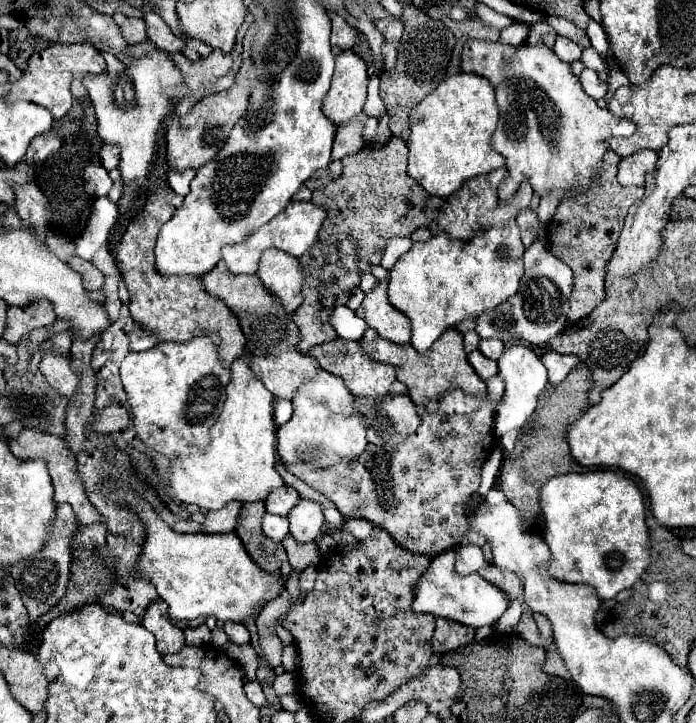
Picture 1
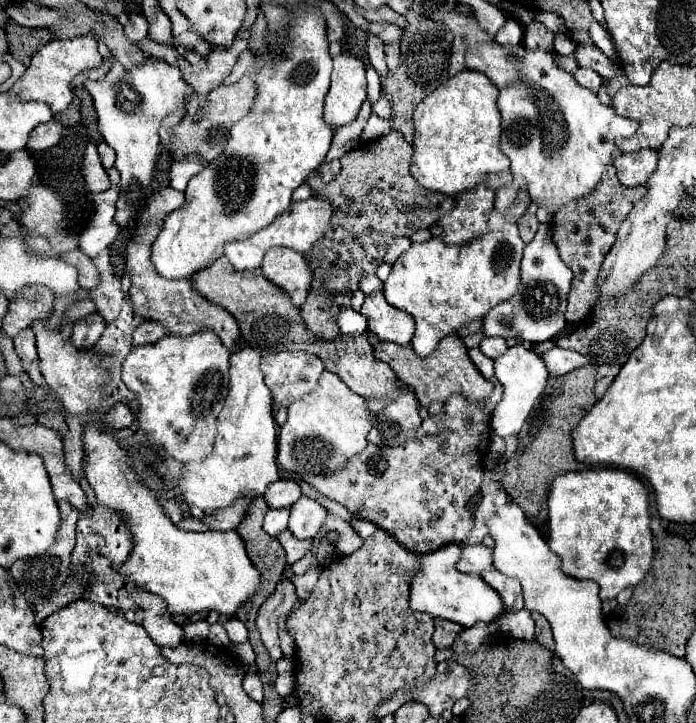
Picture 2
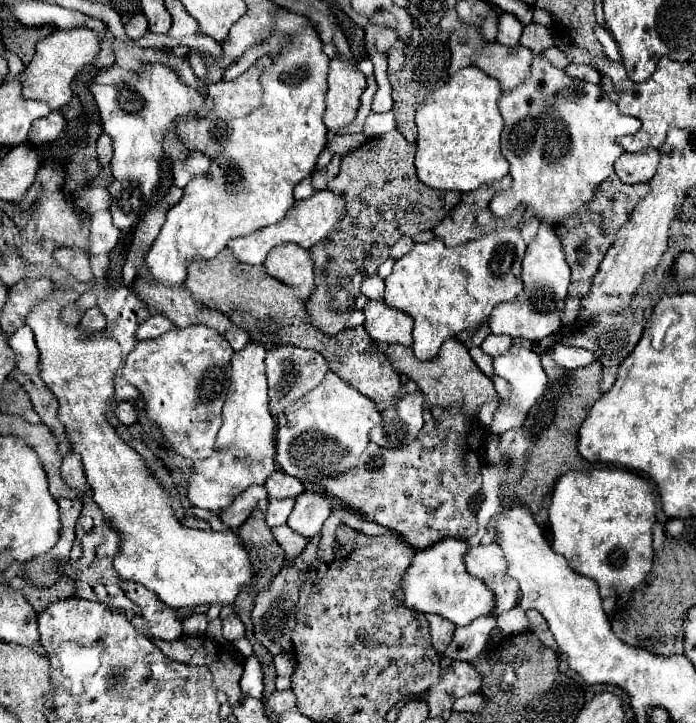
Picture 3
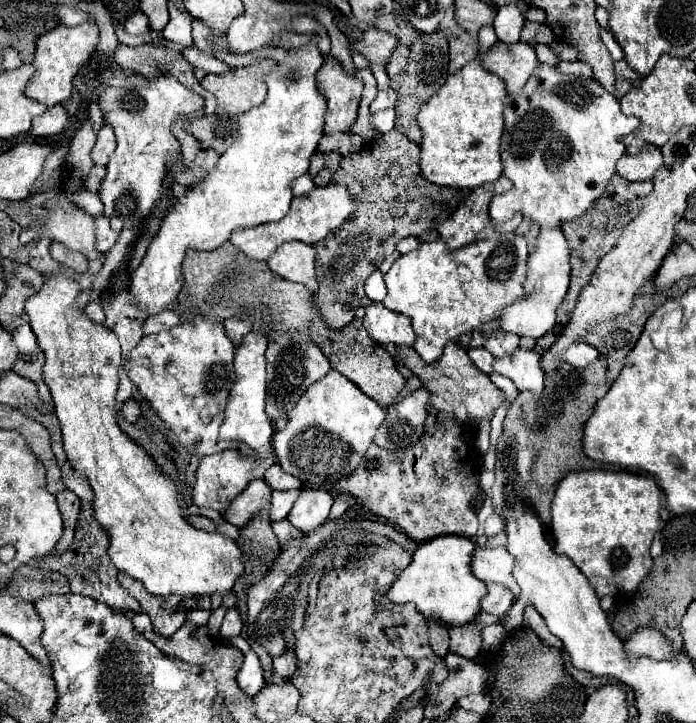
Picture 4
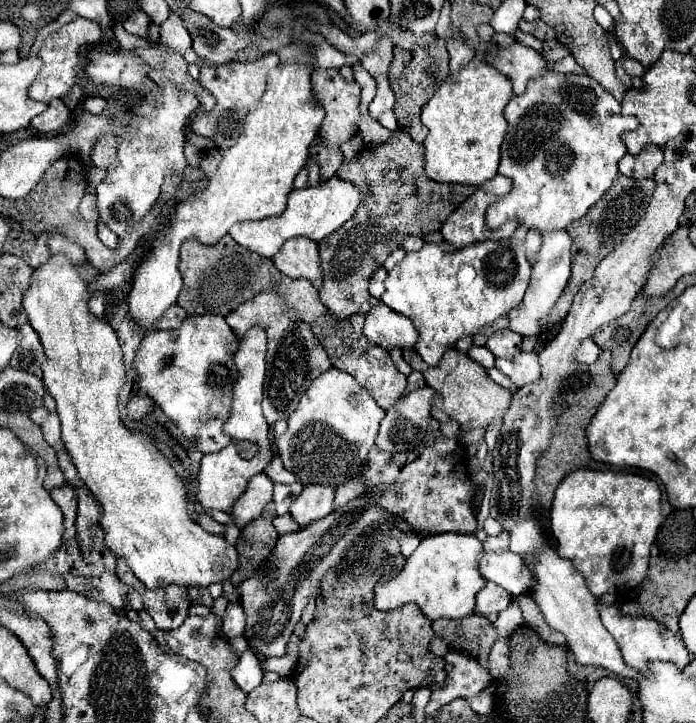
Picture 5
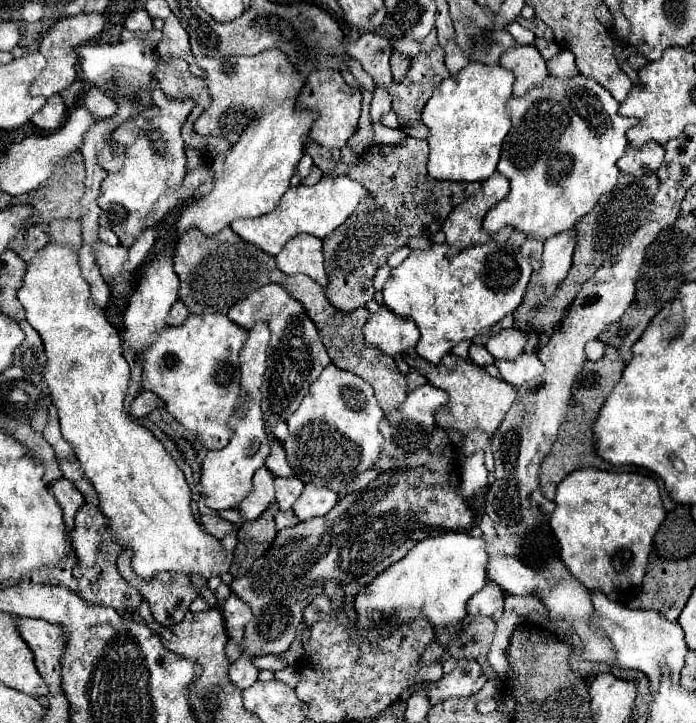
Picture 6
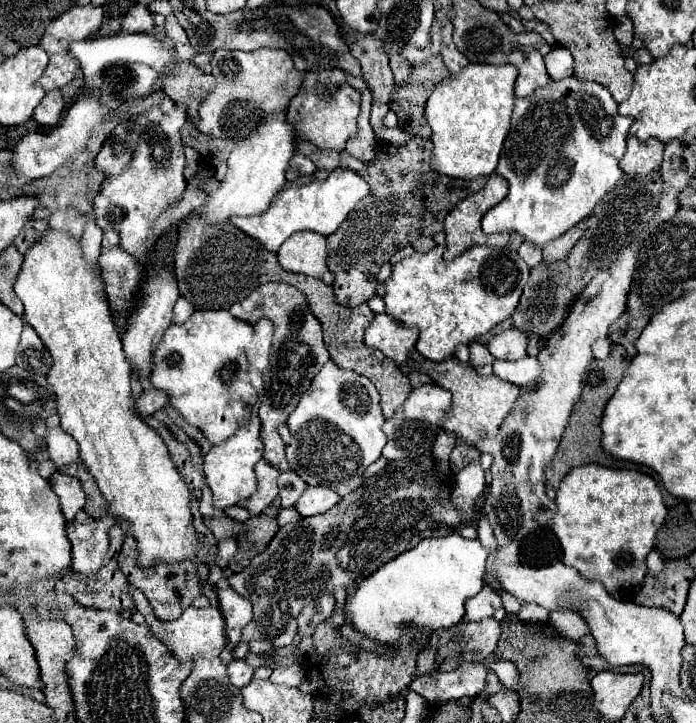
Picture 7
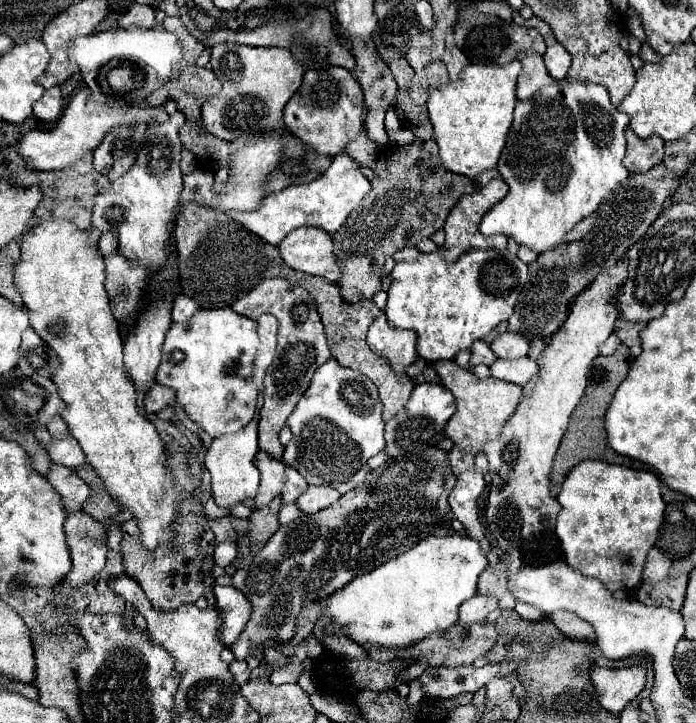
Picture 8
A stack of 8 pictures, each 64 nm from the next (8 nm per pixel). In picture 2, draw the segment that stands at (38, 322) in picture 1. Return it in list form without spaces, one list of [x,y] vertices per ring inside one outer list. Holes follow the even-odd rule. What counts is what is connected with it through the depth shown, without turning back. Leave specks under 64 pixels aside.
[[[42,286],[34,290],[22,290],[14,302],[8,306],[8,314],[2,320],[2,332],[8,338],[16,338],[20,330],[30,328],[36,320],[48,320],[54,312],[54,296]]]

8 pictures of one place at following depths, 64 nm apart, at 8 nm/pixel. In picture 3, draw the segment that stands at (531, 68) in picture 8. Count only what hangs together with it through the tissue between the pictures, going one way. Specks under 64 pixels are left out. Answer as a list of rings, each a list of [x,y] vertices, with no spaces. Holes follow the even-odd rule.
[[[488,42],[480,50],[474,52],[472,64],[478,66],[488,76],[496,78],[502,90],[512,90],[522,84],[526,74],[530,72],[532,52],[524,46],[508,48],[498,42]]]

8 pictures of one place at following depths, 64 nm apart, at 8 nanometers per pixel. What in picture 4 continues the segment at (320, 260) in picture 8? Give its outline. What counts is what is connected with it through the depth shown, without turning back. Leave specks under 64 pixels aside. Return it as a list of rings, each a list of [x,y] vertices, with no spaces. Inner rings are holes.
[[[286,242],[266,260],[270,270],[290,282],[304,284],[310,292],[318,290],[314,274],[314,248],[304,242]]]

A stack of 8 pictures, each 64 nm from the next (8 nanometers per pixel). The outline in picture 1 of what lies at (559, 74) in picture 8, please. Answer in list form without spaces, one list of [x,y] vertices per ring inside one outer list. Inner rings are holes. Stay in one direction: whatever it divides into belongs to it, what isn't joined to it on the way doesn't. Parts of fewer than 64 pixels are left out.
[[[586,68],[578,78],[580,78],[580,82],[582,82],[586,94],[590,94],[594,100],[600,100],[600,98],[606,96],[606,92],[608,92],[608,84],[602,82],[594,70]]]

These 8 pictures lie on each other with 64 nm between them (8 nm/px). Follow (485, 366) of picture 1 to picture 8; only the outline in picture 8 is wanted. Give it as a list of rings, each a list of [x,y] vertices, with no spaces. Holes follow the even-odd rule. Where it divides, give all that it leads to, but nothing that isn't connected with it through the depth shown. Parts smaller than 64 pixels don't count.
[[[482,340],[474,342],[474,346],[470,350],[472,350],[472,358],[470,358],[470,366],[472,368],[478,366],[478,364],[488,364],[490,366],[496,360],[494,352],[490,350],[490,346],[486,342],[482,342]]]

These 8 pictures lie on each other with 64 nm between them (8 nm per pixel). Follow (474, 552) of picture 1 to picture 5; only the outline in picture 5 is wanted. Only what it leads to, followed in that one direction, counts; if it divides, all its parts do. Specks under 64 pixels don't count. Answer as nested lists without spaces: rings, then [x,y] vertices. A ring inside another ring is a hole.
[[[508,550],[484,552],[478,564],[478,570],[484,580],[496,582],[504,590],[508,590],[512,596],[524,594],[530,582],[530,574],[526,574],[520,556]]]

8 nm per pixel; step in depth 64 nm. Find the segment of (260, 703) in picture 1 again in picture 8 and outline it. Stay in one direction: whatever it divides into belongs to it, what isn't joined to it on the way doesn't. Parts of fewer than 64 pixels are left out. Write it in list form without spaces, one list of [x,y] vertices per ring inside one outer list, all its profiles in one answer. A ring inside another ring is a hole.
[[[234,660],[234,662],[230,664],[230,672],[232,672],[234,680],[236,680],[240,686],[244,686],[244,684],[248,682],[248,678],[250,678],[250,668],[248,668],[248,664],[246,664],[246,662],[240,662],[240,660]]]

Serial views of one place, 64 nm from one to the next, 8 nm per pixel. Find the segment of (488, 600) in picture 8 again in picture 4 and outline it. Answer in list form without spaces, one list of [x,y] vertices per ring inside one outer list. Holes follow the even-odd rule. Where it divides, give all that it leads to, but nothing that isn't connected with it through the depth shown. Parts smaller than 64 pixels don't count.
[[[488,584],[488,596],[482,600],[482,610],[494,616],[502,616],[510,610],[510,606],[514,604],[514,594],[510,588],[502,586],[502,584]]]

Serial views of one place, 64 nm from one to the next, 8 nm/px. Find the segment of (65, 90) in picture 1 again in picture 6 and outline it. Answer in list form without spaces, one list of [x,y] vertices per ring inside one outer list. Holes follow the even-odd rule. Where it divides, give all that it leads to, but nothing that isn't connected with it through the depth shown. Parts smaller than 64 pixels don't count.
[[[78,14],[72,18],[66,18],[62,22],[58,22],[42,40],[40,50],[44,54],[44,58],[48,60],[46,68],[42,70],[42,74],[36,78],[36,82],[30,86],[32,96],[44,96],[50,98],[52,94],[60,94],[62,90],[66,90],[74,78],[76,78],[76,62],[78,62],[78,54],[76,54],[76,46],[82,46],[94,38],[98,38],[104,30],[104,18],[100,14]]]

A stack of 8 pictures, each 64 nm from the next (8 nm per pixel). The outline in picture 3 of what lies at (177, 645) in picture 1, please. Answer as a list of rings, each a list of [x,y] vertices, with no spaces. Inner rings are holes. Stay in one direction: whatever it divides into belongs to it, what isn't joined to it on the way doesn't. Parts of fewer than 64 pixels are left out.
[[[122,582],[122,590],[126,596],[140,606],[142,618],[148,626],[148,634],[158,640],[180,640],[182,638],[182,622],[176,616],[176,610],[170,610],[154,592],[138,586],[136,582]]]

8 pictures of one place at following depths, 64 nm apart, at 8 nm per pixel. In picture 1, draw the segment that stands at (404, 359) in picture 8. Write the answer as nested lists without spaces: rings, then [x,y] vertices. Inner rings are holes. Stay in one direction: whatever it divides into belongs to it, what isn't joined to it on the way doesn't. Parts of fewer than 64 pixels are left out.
[[[380,280],[378,286],[364,296],[356,314],[364,318],[366,324],[374,328],[382,338],[396,344],[410,342],[408,318],[388,302],[388,280]]]

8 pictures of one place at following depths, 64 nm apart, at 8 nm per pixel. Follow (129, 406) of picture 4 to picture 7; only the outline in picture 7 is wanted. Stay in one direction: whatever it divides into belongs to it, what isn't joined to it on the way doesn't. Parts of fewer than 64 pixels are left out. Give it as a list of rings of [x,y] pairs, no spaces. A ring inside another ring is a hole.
[[[144,390],[142,394],[140,394],[140,398],[136,400],[136,404],[134,404],[134,408],[136,408],[136,412],[140,414],[140,416],[148,416],[148,414],[154,414],[156,410],[160,410],[164,404],[166,404],[166,394],[162,394],[160,390]]]

